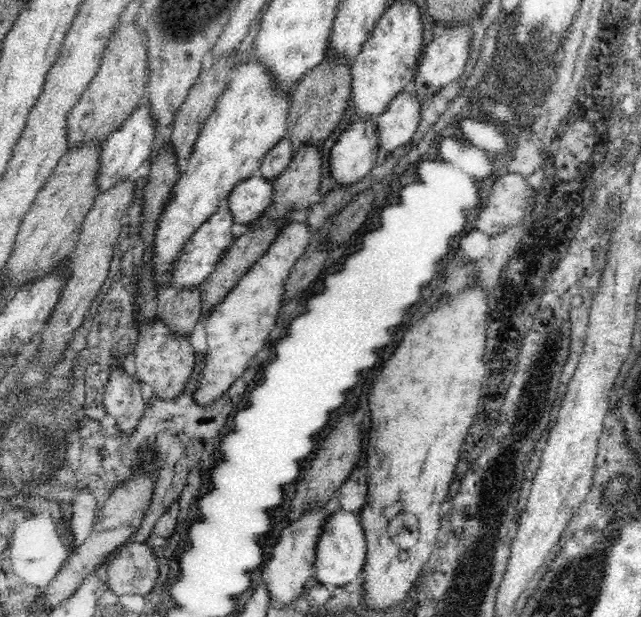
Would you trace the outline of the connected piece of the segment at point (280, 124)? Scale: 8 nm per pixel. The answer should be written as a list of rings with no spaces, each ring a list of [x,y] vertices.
[[[251,60],[236,70],[231,84],[216,101],[215,110],[208,116],[193,143],[180,179],[174,184],[168,202],[157,222],[153,239],[152,269],[155,276],[168,276],[184,245],[214,214],[232,190],[260,168],[264,155],[280,139],[287,137],[287,116],[292,96],[283,96],[269,80],[266,69],[253,65]]]

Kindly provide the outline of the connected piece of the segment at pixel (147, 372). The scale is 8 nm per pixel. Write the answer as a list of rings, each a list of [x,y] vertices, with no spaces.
[[[158,319],[144,324],[139,330],[134,348],[136,378],[139,379],[141,386],[143,384],[151,386],[153,395],[158,395],[159,398],[170,399],[179,395],[186,388],[186,382],[198,364],[197,354],[190,345],[188,333],[182,334],[180,331],[171,330],[164,320]]]

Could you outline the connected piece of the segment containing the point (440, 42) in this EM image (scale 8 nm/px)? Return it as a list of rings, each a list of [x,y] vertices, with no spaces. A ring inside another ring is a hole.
[[[467,23],[448,25],[437,32],[434,40],[425,47],[424,54],[420,57],[420,66],[416,70],[413,78],[414,90],[418,91],[420,102],[426,96],[432,96],[434,92],[438,92],[440,88],[448,86],[450,82],[454,82],[466,66],[468,62],[468,54],[471,52],[472,31]]]

